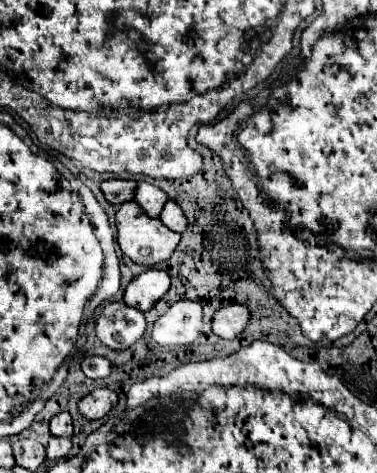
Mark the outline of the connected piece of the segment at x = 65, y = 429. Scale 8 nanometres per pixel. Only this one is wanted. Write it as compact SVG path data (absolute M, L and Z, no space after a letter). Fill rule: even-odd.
M60 412L50 420L50 434L58 438L72 438L72 418L68 412Z

